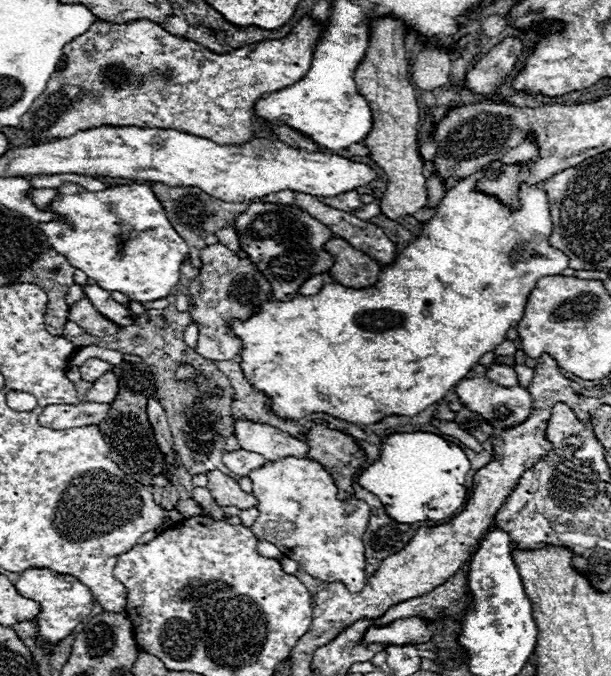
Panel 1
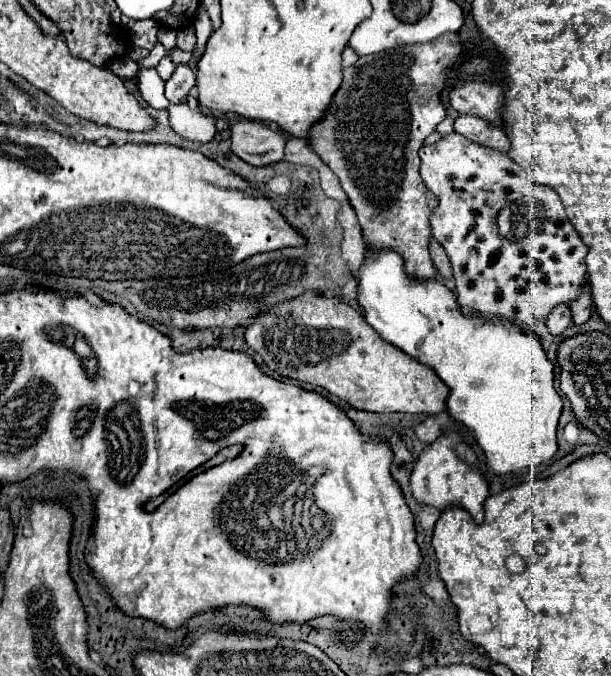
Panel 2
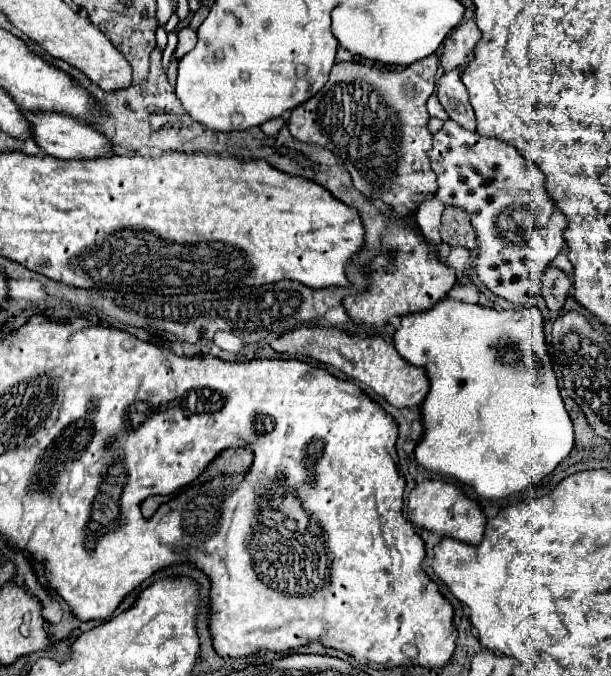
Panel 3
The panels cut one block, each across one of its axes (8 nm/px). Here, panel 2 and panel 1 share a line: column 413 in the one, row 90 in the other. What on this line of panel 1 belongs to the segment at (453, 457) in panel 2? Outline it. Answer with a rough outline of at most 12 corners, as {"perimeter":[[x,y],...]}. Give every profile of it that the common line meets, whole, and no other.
{"perimeter":[[506,38],[466,74],[474,94],[494,94],[526,44]]}

